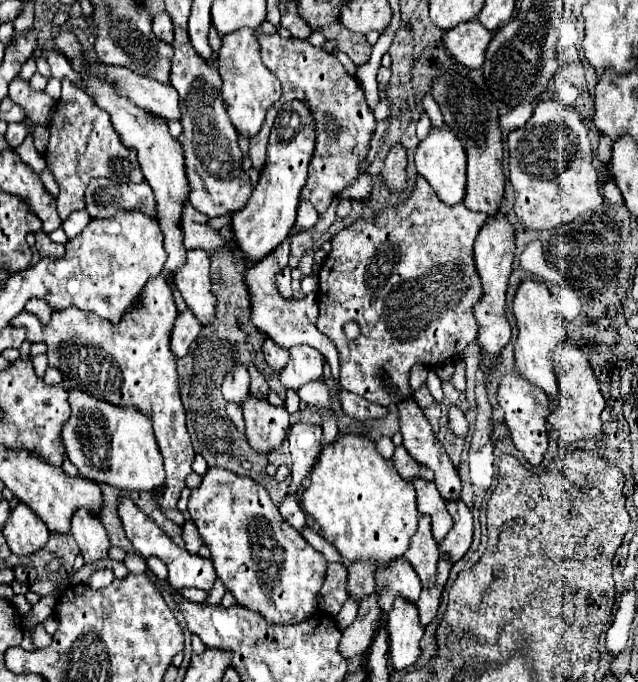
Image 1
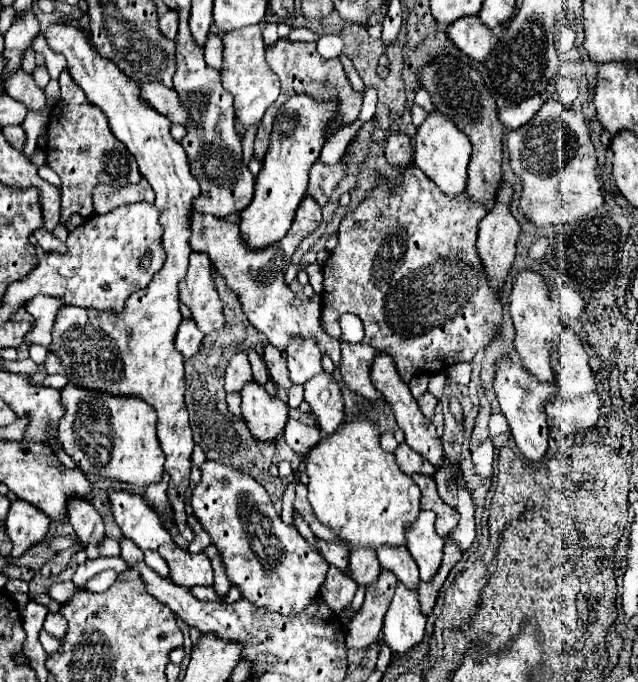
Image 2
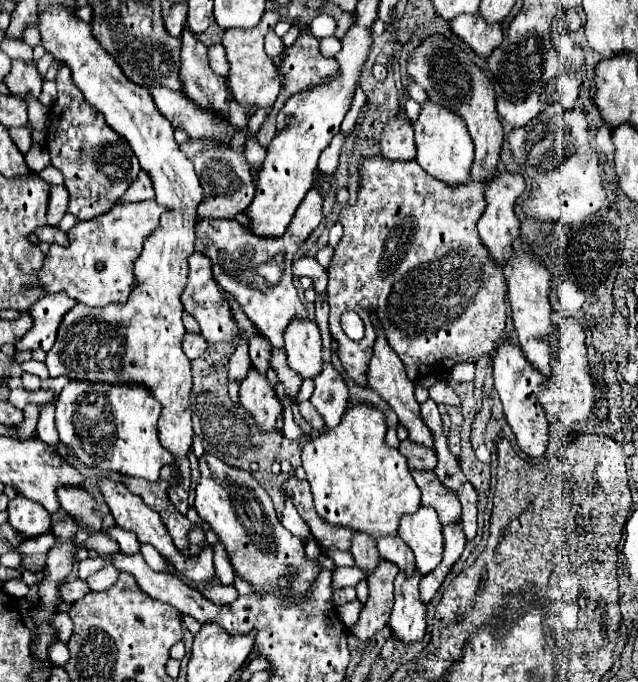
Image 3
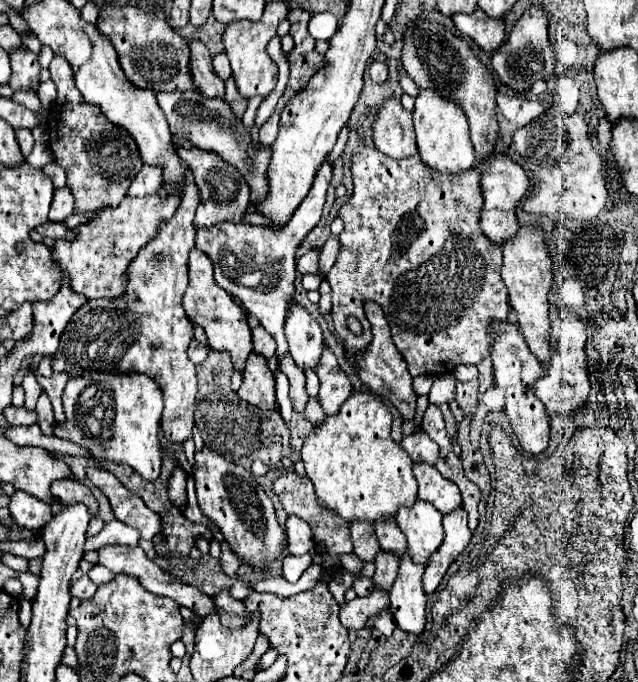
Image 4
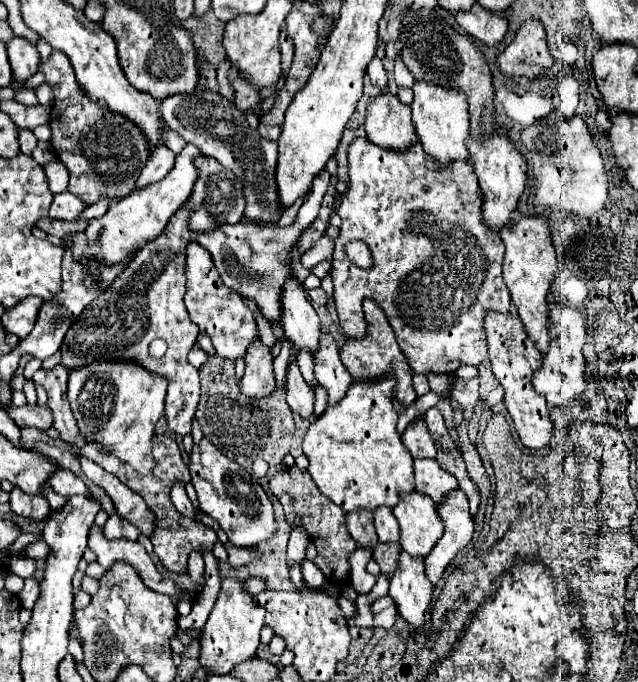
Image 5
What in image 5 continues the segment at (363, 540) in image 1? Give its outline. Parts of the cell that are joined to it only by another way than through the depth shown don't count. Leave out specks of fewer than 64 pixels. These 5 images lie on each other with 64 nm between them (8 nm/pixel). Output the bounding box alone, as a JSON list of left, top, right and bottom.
[302,378,414,514]

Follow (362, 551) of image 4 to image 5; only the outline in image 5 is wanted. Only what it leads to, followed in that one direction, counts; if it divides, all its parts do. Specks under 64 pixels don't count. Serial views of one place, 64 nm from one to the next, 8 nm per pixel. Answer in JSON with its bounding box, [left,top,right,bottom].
[348,510,378,550]

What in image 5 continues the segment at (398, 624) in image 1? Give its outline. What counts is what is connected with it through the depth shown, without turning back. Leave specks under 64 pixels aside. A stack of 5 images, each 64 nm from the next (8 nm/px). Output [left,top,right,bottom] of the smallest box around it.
[388,550,434,628]

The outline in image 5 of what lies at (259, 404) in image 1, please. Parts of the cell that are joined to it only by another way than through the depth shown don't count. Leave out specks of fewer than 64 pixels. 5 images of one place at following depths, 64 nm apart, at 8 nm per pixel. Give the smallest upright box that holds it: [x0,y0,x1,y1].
[240,338,276,398]

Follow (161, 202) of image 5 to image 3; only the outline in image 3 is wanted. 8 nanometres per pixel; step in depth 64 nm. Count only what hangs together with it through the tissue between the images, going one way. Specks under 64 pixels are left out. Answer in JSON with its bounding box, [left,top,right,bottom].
[38,200,162,306]

